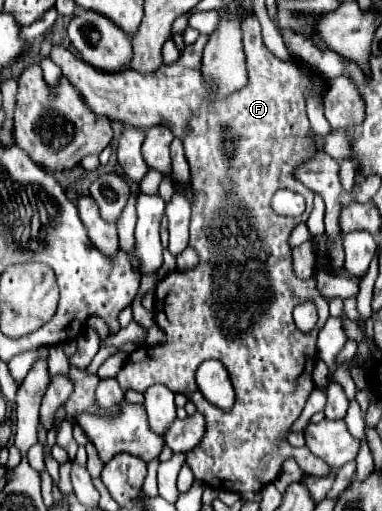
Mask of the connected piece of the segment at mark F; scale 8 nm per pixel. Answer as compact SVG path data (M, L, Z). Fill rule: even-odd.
M248 17L242 25L242 31L250 81L232 97L214 103L206 101L208 87L202 83L200 75L200 59L208 35L200 35L192 45L186 45L182 57L176 63L160 65L156 73L136 73L134 69L130 69L124 73L104 75L58 45L54 45L52 49L52 61L62 67L64 75L80 91L86 105L94 113L133 127L165 125L184 145L184 153L192 171L195 198L191 206L190 245L200 253L200 263L192 271L174 271L166 275L156 287L154 317L158 327L166 333L168 341L166 345L134 349L128 355L122 371L118 373L118 383L124 391L134 389L140 393L144 393L154 383L162 383L170 391L186 395L196 405L198 413L202 413L206 419L204 439L186 455L186 463L190 465L194 479L202 481L208 487L214 487L216 491L256 493L278 477L282 463L288 457L294 457L302 471L308 475L324 477L330 473L330 467L316 455L312 455L306 447L296 449L286 443L286 433L300 417L308 395L314 391L312 371L316 363L316 335L330 317L328 303L318 293L316 281L298 281L298 277L292 273L292 253L288 247L290 231L300 221L304 223L308 219L314 201L314 193L292 177L292 171L302 165L304 159L314 157L312 143L306 137L310 131L310 123L306 117L304 91L322 93L324 81L312 75L302 65L276 59L262 43L260 23L256 17ZM278 189L296 191L306 199L306 211L302 213L302 217L293 219L274 215L274 211L270 209L270 199ZM304 301L312 301L318 309L318 321L310 333L302 333L292 319L294 307ZM206 359L222 361L230 373L230 381L236 391L236 403L230 411L222 411L208 403L196 385L196 369Z

